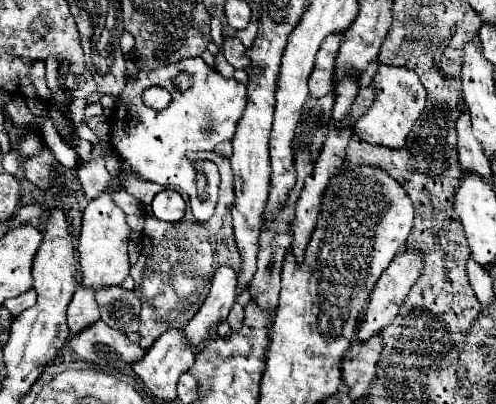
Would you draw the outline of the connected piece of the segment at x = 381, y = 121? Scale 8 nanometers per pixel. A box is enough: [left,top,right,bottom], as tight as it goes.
[354,63,426,149]

